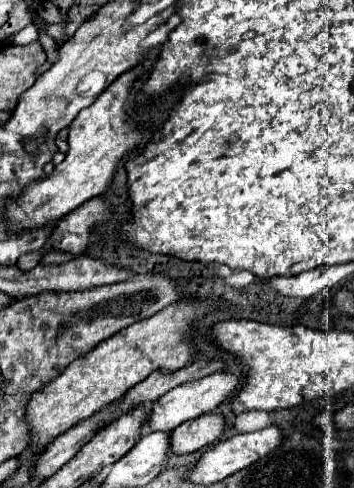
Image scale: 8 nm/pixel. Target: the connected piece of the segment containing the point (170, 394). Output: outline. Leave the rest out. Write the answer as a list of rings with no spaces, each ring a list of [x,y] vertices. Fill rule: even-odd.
[[[213,373],[213,375],[203,377],[203,379],[179,385],[179,387],[167,391],[163,397],[159,397],[151,405],[149,415],[145,419],[145,427],[147,427],[147,431],[173,431],[177,425],[181,425],[189,419],[211,413],[217,405],[221,405],[237,389],[237,385],[239,385],[239,379],[235,375],[229,375],[229,373]]]

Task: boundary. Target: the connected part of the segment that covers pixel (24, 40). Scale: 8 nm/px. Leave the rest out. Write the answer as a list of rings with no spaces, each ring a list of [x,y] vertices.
[[[27,25],[27,27],[23,27],[19,33],[11,35],[9,41],[11,41],[13,45],[29,45],[29,43],[33,43],[37,37],[39,37],[37,27],[35,27],[35,25]]]

